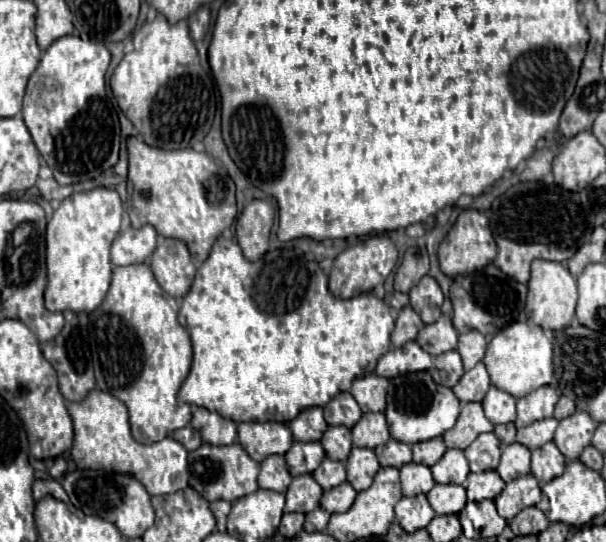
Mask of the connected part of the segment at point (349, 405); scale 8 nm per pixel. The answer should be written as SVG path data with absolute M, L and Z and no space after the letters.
M351 392L337 394L323 410L329 426L347 426L347 428L353 428L363 414Z

